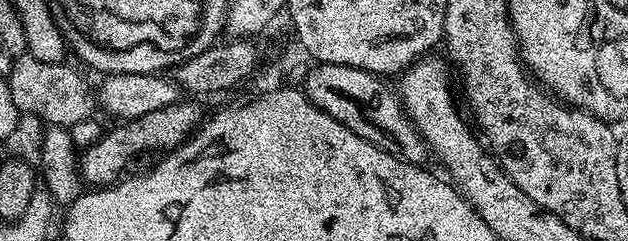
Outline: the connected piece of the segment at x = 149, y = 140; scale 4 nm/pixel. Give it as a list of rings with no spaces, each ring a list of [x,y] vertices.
[[[180,101],[157,109],[153,113],[145,113],[145,117],[141,117],[140,119],[132,119],[124,122],[122,125],[115,125],[119,127],[113,128],[112,131],[110,128],[110,130],[100,137],[100,140],[95,145],[82,148],[81,154],[78,156],[79,177],[84,184],[90,185],[92,188],[106,187],[116,182],[126,172],[123,170],[127,167],[127,158],[130,155],[139,155],[142,151],[155,151],[158,147],[163,147],[162,149],[174,149],[179,144],[186,143],[192,132],[200,126],[200,123],[201,118],[199,119],[198,105]]]

